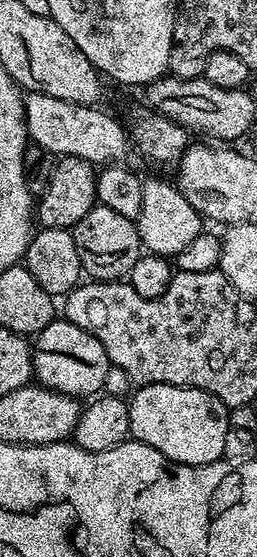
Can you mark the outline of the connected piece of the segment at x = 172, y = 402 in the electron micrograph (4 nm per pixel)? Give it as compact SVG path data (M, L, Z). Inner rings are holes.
M154 382L148 386L139 386L130 395L127 411L130 437L161 452L161 456L170 462L180 462L186 466L207 466L224 457L229 407L209 392L192 386Z

